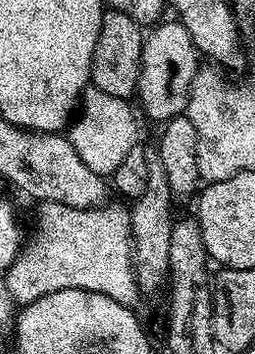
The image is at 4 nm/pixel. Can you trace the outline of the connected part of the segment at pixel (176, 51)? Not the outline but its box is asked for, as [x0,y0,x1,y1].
[136,18,202,122]

